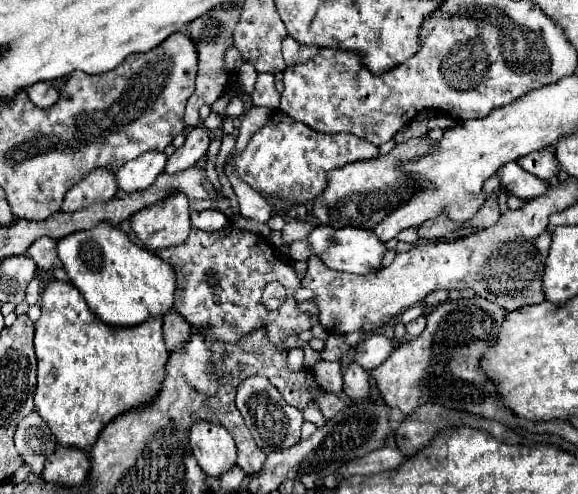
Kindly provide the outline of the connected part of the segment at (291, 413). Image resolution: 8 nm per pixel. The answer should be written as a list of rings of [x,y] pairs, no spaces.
[[[250,376],[246,378],[240,386],[238,386],[238,394],[236,394],[236,406],[248,426],[248,430],[252,432],[256,444],[266,452],[280,452],[284,448],[294,446],[300,440],[300,426],[304,422],[304,416],[298,408],[288,406],[282,400],[282,394],[276,390],[276,386],[272,386],[268,382],[268,378],[264,376]]]

